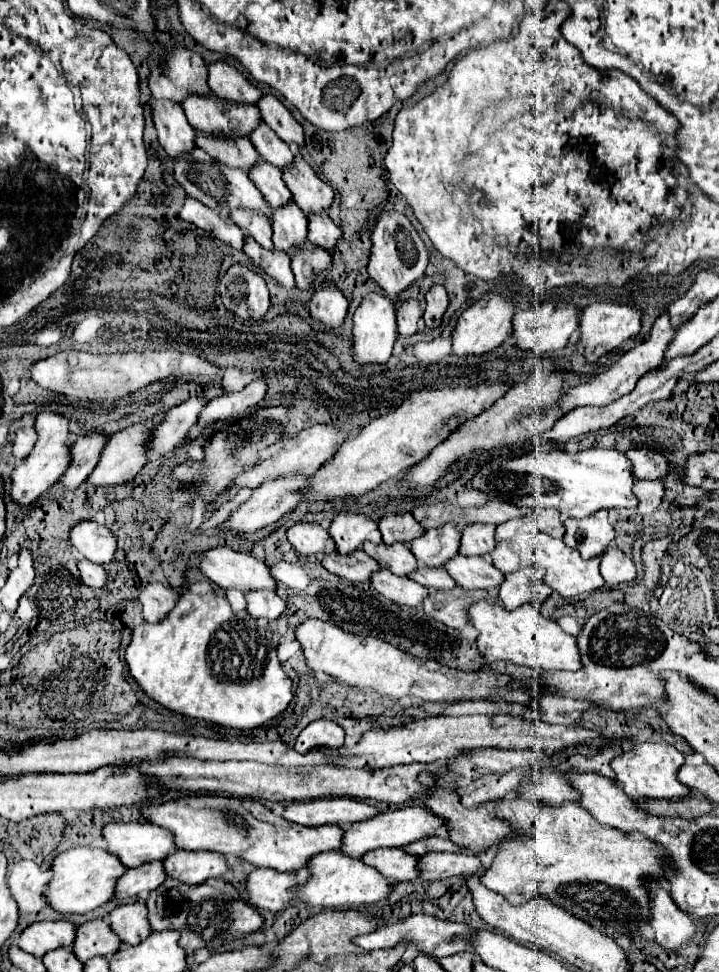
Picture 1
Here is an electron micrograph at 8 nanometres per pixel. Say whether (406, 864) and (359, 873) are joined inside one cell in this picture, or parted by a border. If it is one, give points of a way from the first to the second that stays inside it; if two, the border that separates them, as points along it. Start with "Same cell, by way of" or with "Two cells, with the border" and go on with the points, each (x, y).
Two cells, with the border (361, 858), (366, 865), (374, 866), (374, 869), (377, 869), (386, 879), (395, 883)

